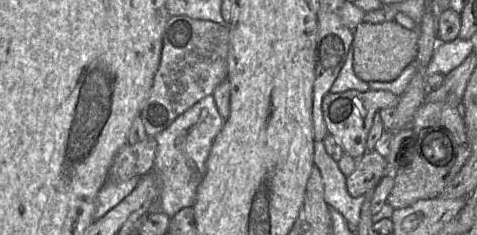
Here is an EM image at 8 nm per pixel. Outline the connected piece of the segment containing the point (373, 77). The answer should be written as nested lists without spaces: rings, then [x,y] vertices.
[[[396,21],[373,24],[362,22],[353,30],[353,69],[366,82],[390,82],[414,61],[418,50],[417,29],[406,29]]]

